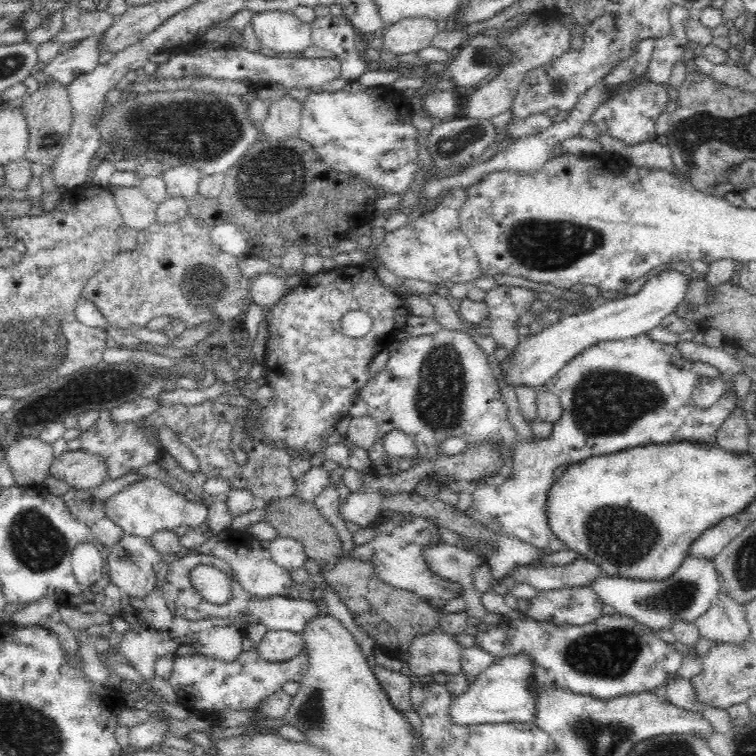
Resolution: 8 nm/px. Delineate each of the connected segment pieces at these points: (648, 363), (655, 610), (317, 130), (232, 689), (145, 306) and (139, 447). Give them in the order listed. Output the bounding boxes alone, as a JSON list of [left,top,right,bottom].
[[464,334,736,554],[589,555,720,631],[299,81,422,195],[168,645,308,715],[81,214,252,334],[79,411,161,480]]

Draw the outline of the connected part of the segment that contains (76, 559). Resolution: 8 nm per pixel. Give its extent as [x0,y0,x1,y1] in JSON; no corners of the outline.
[71,542,104,588]

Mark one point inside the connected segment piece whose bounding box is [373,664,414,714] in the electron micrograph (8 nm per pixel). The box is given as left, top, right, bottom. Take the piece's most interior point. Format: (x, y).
(396, 686)

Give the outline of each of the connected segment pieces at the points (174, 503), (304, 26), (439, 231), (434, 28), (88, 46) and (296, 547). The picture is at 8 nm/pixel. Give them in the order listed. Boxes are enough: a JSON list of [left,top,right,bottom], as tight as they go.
[[103,477,209,540],[251,11,311,56],[376,188,481,286],[383,17,440,54],[38,36,98,85],[268,535,307,571]]

